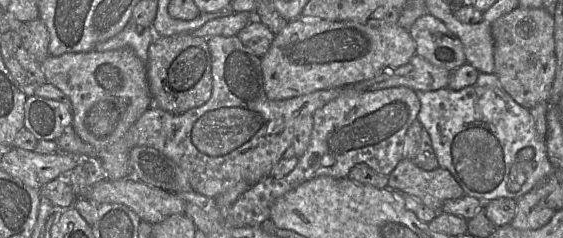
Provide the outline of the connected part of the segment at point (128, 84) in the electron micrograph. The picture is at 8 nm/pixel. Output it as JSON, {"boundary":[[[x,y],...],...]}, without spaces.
{"boundary":[[[131,48],[100,52],[66,53],[48,57],[42,62],[47,82],[59,88],[70,100],[72,128],[86,143],[93,146],[95,156],[106,171],[106,180],[131,176],[130,151],[124,135],[146,112],[152,101],[148,87],[146,64]]]}

